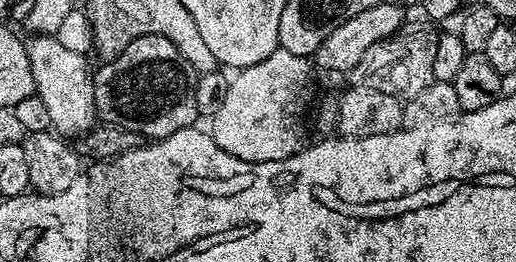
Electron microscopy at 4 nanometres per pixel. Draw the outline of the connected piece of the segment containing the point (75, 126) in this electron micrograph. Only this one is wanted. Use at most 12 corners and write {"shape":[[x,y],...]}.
{"shape":[[55,35],[27,44],[35,94],[52,131],[98,123],[93,64]]}

